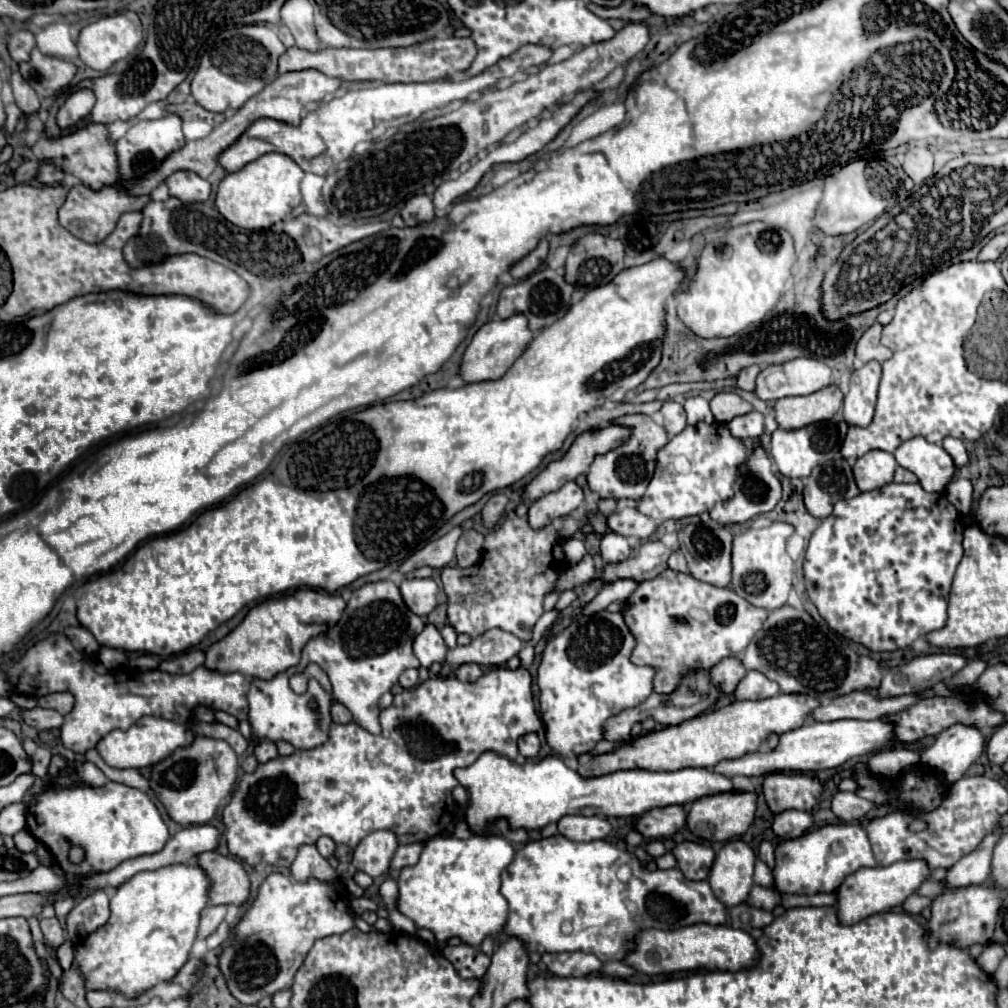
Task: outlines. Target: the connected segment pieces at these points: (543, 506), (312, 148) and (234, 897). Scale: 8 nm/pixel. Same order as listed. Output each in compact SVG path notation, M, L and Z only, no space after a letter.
M566 482L560 490L548 492L542 498L534 500L528 510L528 522L534 530L548 526L554 518L574 512L582 504L584 496L576 482Z
M528 44L528 46L522 46L518 52L514 52L512 56L502 58L488 70L484 70L476 76L470 76L462 82L446 80L446 82L426 82L426 84L380 84L378 88L350 90L340 98L332 98L330 104L322 102L314 112L308 112L302 118L300 126L290 126L284 122L262 118L262 120L256 120L240 136L240 140L236 144L232 144L228 150L224 150L218 156L218 162L228 172L236 172L268 152L282 152L282 154L294 158L304 172L326 174L338 162L348 160L358 142L376 140L388 128L396 128L406 122L412 122L428 110L444 108L452 102L462 102L474 92L482 92L486 88L496 86L496 82L502 78L512 78L518 72L528 72L530 68L544 66L550 56L552 56L550 48Z
M206 852L196 860L210 876L210 904L242 906L250 898L250 876L244 864L232 856Z

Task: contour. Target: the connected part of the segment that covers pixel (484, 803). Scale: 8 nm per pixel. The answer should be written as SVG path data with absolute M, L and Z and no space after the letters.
M492 750L480 754L472 766L456 768L454 774L470 796L468 806L456 814L454 822L464 820L474 834L492 834L492 824L500 818L508 822L510 830L540 830L568 814L604 814L608 818L628 818L640 816L652 808L692 804L698 798L734 790L726 776L708 772L706 768L684 768L676 772L618 770L596 778L584 778L576 770L568 768L560 756L546 756L536 762L526 760L524 764L518 764Z

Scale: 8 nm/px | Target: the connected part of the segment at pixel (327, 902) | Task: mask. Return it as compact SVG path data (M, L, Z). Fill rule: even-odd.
M270 874L258 888L258 898L250 906L250 910L244 914L242 922L236 926L236 936L230 946L222 950L220 956L220 970L226 978L226 984L236 1000L242 1004L258 1004L264 996L272 996L278 990L290 988L294 982L296 970L302 966L306 954L310 952L314 940L332 936L332 934L342 934L354 926L354 916L342 898L338 884L326 884L320 880L310 880L306 884L294 882L292 878L284 874Z

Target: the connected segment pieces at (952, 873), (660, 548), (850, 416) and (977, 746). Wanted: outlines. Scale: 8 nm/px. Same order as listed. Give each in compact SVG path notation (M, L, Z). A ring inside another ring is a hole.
M992 832L984 836L980 846L960 858L946 876L946 888L956 888L956 886L970 886L970 884L980 884L988 882L990 872L992 872L992 850L996 842L1000 840L1002 832Z
M660 540L646 542L640 552L626 562L620 564L606 564L606 570L600 574L606 582L614 582L620 578L632 578L636 582L652 580L660 572L668 568L668 554L672 554L672 548L664 546Z
M868 362L852 372L850 392L844 396L844 420L848 424L868 426L872 422L880 374L882 366L878 362Z
M954 724L950 728L946 728L944 732L938 734L936 742L922 754L920 764L922 766L934 766L940 772L944 772L946 782L954 784L958 778L962 778L966 774L966 770L980 758L980 754L984 752L984 744L986 744L986 736L976 728L976 726L966 726L966 724Z

